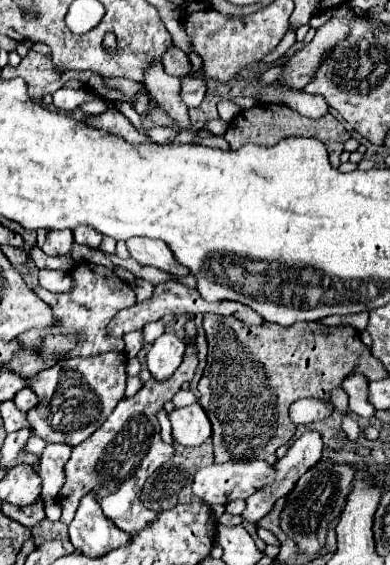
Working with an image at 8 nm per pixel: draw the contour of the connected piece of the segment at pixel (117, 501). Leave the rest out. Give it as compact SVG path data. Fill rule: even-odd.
M187 345L183 363L169 379L165 381L149 379L139 389L139 393L119 401L119 405L105 419L105 423L89 439L85 439L81 445L73 449L71 459L65 465L67 481L57 497L57 501L63 505L63 515L61 515L63 523L69 525L73 521L81 499L89 491L95 491L99 495L103 513L127 533L135 535L155 521L157 513L147 511L143 507L143 503L139 501L139 493L143 483L149 479L149 475L153 475L165 461L173 459L175 455L173 445L165 445L161 441L159 435L161 427L157 421L157 413L163 409L167 401L173 399L173 395L181 389L183 383L193 379L195 367L197 367L197 345Z

